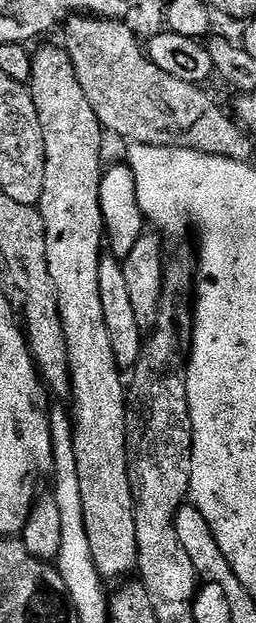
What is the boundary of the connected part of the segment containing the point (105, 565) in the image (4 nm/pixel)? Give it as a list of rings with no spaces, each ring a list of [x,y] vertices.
[[[46,45],[43,47],[39,53],[35,52],[33,54],[34,62],[32,63],[32,75],[28,82],[28,88],[32,99],[36,103],[36,115],[40,119],[40,127],[42,128],[42,134],[44,135],[44,151],[46,152],[46,170],[44,171],[44,191],[42,192],[42,198],[39,199],[37,203],[37,210],[41,213],[42,218],[44,219],[44,231],[46,232],[46,254],[48,255],[48,271],[52,275],[52,283],[56,287],[58,292],[58,306],[60,307],[60,319],[62,320],[62,326],[64,327],[64,339],[68,343],[68,363],[70,364],[70,387],[72,390],[72,402],[74,401],[74,409],[72,408],[72,420],[74,422],[74,446],[76,447],[76,471],[80,474],[80,499],[84,502],[84,531],[88,531],[88,544],[92,546],[92,563],[96,563],[96,571],[99,575],[103,577],[107,582],[114,581],[117,582],[119,579],[125,578],[127,575],[133,574],[135,572],[136,566],[138,564],[138,548],[136,547],[136,515],[134,514],[134,500],[132,499],[132,487],[128,483],[128,455],[126,454],[126,391],[127,386],[124,384],[123,374],[118,368],[116,363],[116,355],[112,351],[112,339],[108,339],[108,327],[104,324],[104,307],[100,304],[100,263],[103,259],[104,253],[104,232],[103,224],[101,217],[101,207],[100,207],[100,185],[101,179],[104,172],[104,164],[102,165],[102,137],[104,138],[104,130],[102,124],[96,119],[96,111],[92,111],[92,103],[88,103],[88,95],[84,95],[84,87],[80,87],[80,79],[76,77],[76,71],[72,65],[72,59],[70,58],[69,53],[66,52],[65,48],[59,47],[58,49],[54,45]]]

